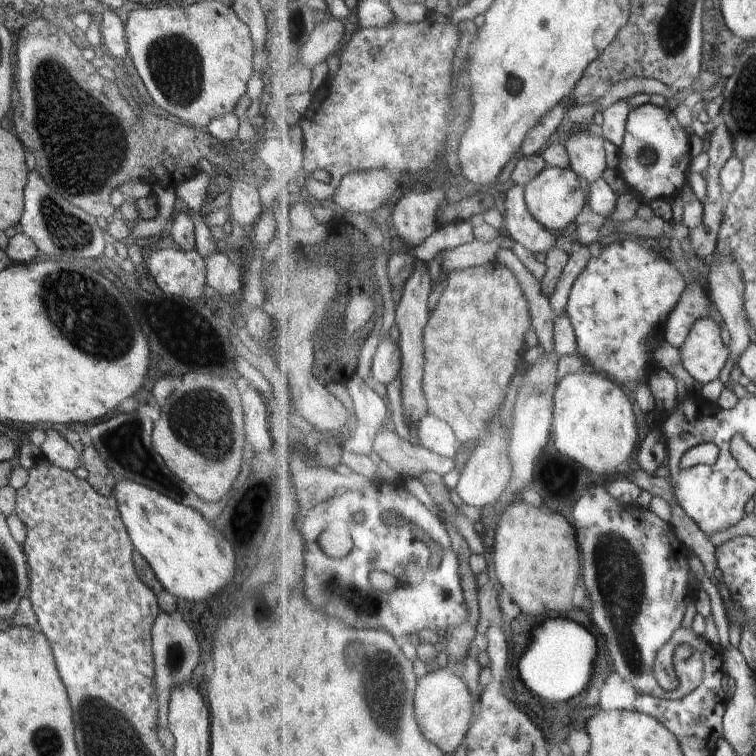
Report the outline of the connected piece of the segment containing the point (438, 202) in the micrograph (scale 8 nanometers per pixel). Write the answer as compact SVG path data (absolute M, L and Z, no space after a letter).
M439 188L427 192L407 191L393 215L399 239L405 239L412 248L427 242L440 229L437 213L445 202L446 194Z

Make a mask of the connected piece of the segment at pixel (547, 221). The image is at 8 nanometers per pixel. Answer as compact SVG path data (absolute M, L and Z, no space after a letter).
M546 168L527 188L527 202L531 212L544 227L552 230L564 230L575 223L582 210L589 204L586 192L582 188L580 176L571 168Z

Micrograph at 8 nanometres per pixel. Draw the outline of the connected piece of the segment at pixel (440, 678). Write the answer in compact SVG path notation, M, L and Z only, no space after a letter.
M438 669L419 679L415 697L416 717L428 740L435 743L445 754L455 754L465 745L467 735L474 722L476 695L472 694L468 682L464 682L461 671Z

